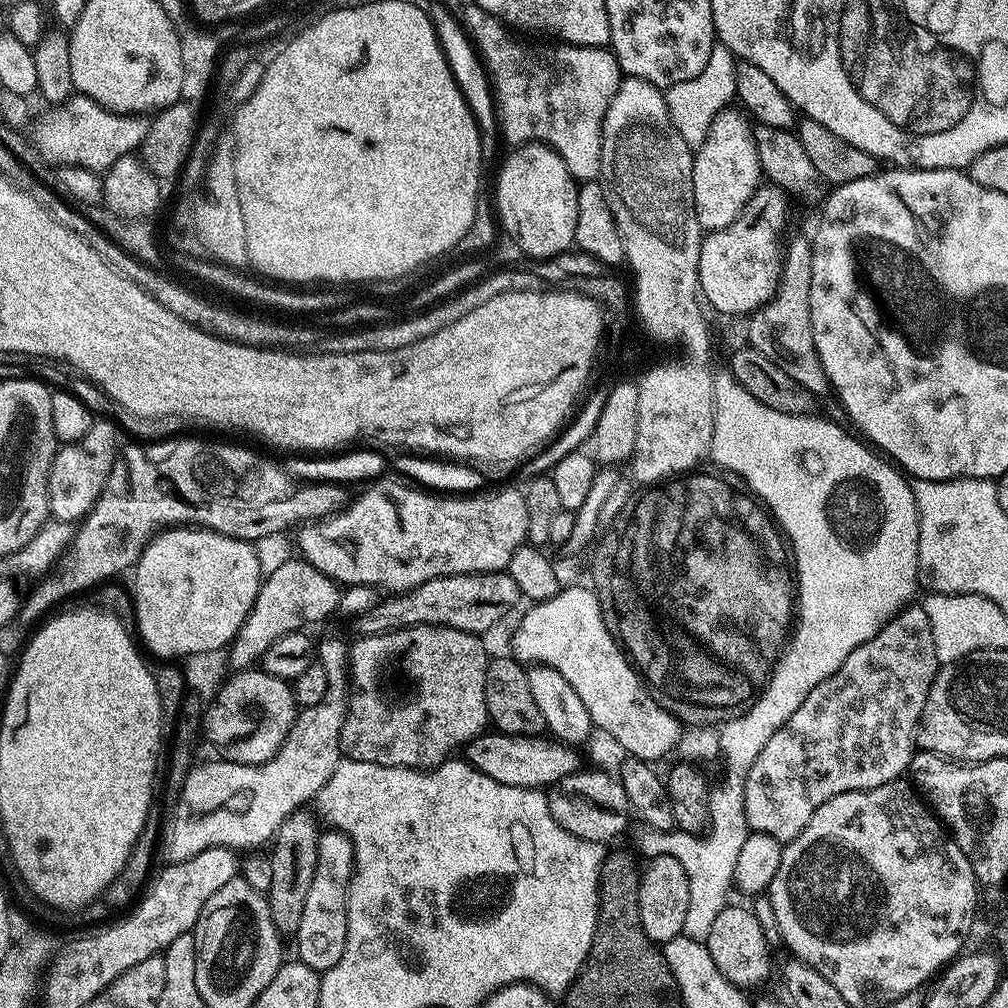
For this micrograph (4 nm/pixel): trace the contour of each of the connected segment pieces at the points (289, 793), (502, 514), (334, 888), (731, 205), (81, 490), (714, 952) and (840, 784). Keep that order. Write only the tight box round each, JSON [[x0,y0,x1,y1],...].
[[158,634,351,864],[294,479,528,594],[294,830,356,974],[692,110,762,230],[48,418,118,525],[706,902,773,990],[744,607,942,842]]

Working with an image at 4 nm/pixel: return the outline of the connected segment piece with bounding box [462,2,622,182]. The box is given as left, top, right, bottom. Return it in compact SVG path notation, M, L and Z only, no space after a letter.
M468 2L465 6L462 23L474 41L490 77L498 128L503 139L505 136L512 146L547 145L562 158L562 162L566 162L570 174L577 182L595 181L599 177L602 162L602 122L622 79L620 64L611 47L591 48L556 42L551 45L553 48L531 48L515 40L505 25L474 2Z

